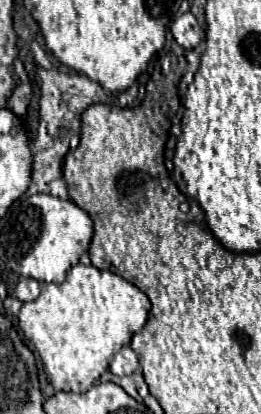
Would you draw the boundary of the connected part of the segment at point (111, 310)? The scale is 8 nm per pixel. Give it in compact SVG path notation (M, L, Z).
M78 263L64 283L40 283L38 299L22 305L18 325L34 343L54 391L84 393L110 367L112 357L130 343L134 331L144 327L148 313L150 301L136 285L112 271Z

